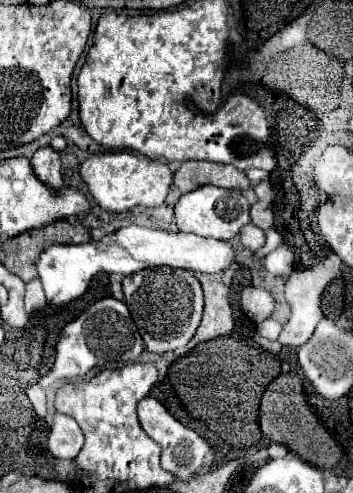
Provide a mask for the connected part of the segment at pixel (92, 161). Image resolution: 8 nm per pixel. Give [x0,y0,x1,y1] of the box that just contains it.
[81,151,173,211]

